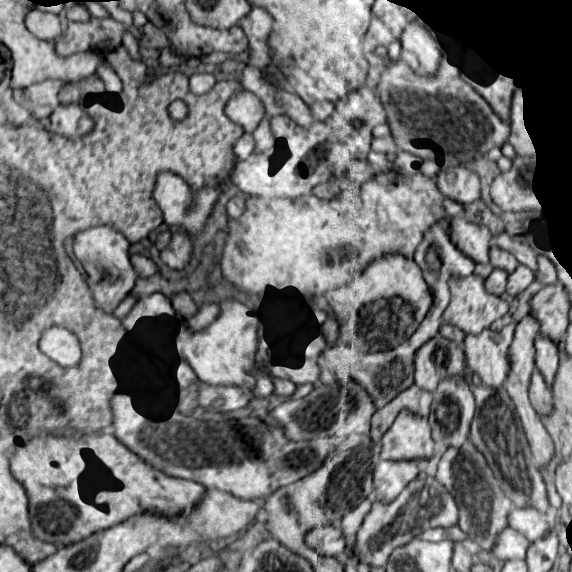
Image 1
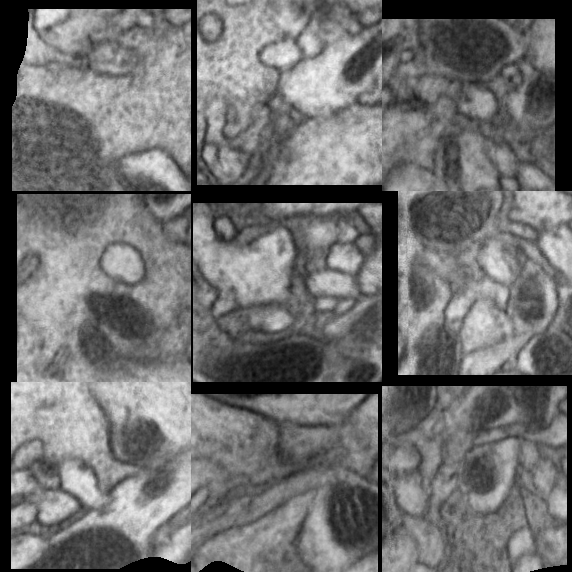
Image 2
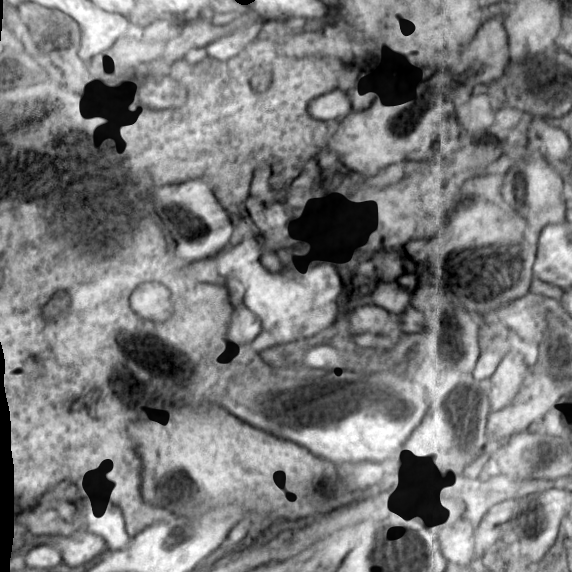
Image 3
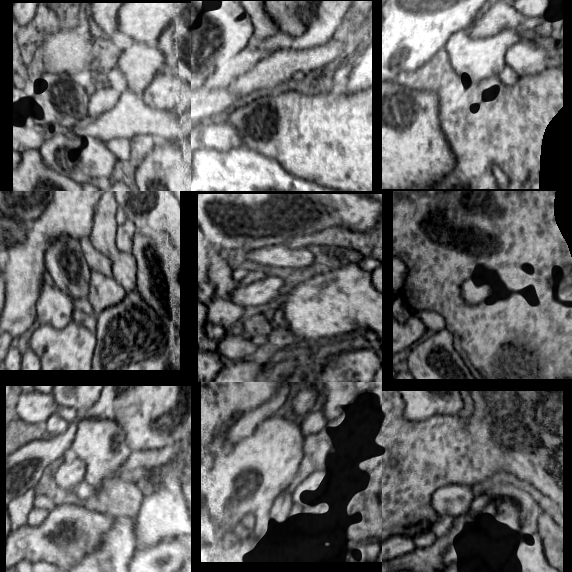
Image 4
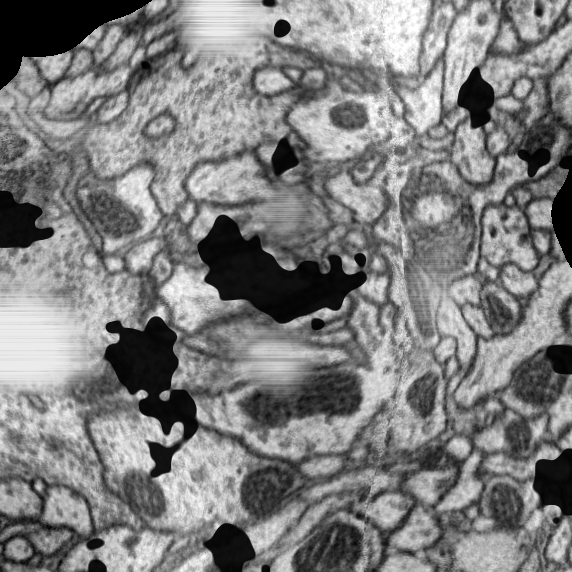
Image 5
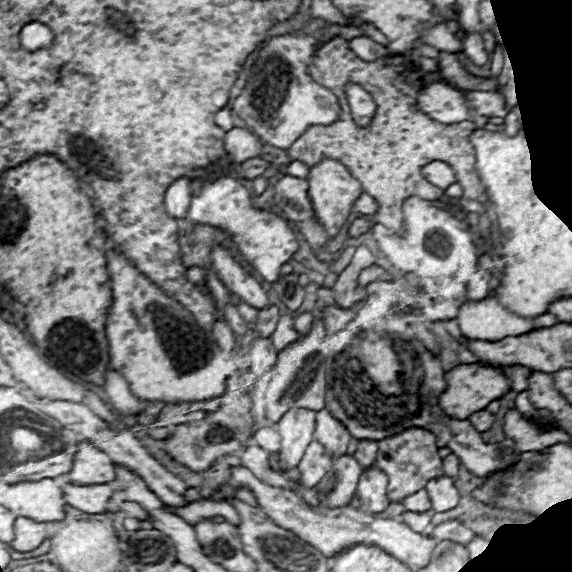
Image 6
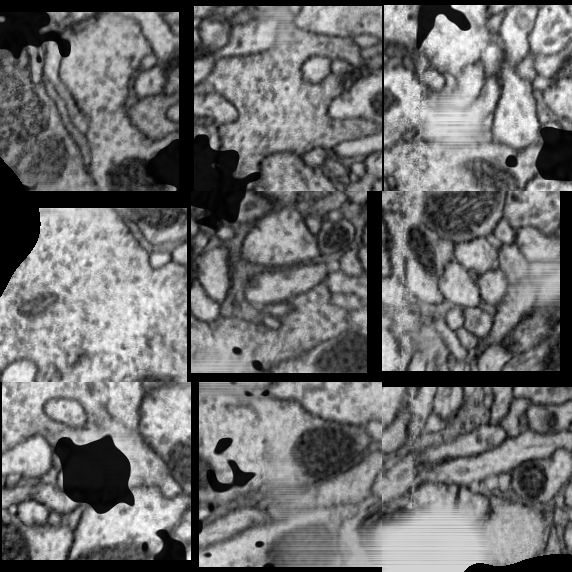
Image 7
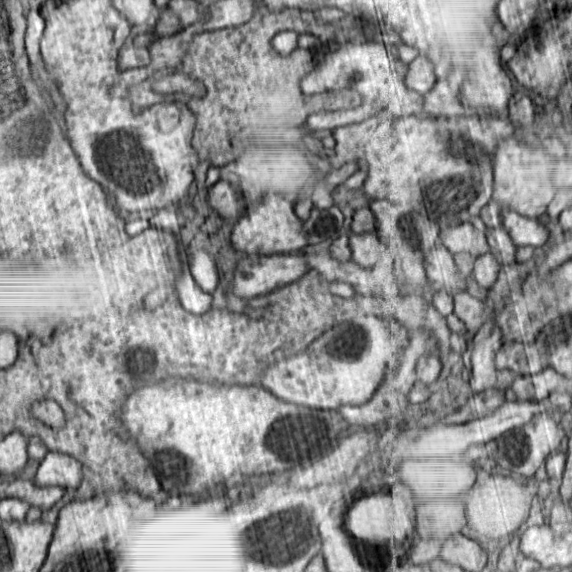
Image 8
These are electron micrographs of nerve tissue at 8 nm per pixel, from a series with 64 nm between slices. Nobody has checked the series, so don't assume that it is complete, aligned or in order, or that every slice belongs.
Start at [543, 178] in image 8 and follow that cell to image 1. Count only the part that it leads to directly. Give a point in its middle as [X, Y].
[469, 306]

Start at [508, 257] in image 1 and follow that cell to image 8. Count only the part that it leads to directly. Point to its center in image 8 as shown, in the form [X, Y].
[568, 174]

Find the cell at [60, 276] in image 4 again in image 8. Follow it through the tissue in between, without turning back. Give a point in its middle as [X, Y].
[501, 246]

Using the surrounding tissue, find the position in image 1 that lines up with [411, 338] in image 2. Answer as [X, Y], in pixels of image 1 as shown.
[336, 440]

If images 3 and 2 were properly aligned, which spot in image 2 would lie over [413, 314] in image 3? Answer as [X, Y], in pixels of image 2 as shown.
[369, 276]

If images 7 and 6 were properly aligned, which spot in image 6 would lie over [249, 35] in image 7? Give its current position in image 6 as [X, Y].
[446, 107]

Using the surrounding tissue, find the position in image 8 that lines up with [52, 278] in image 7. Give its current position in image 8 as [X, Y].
[30, 247]

